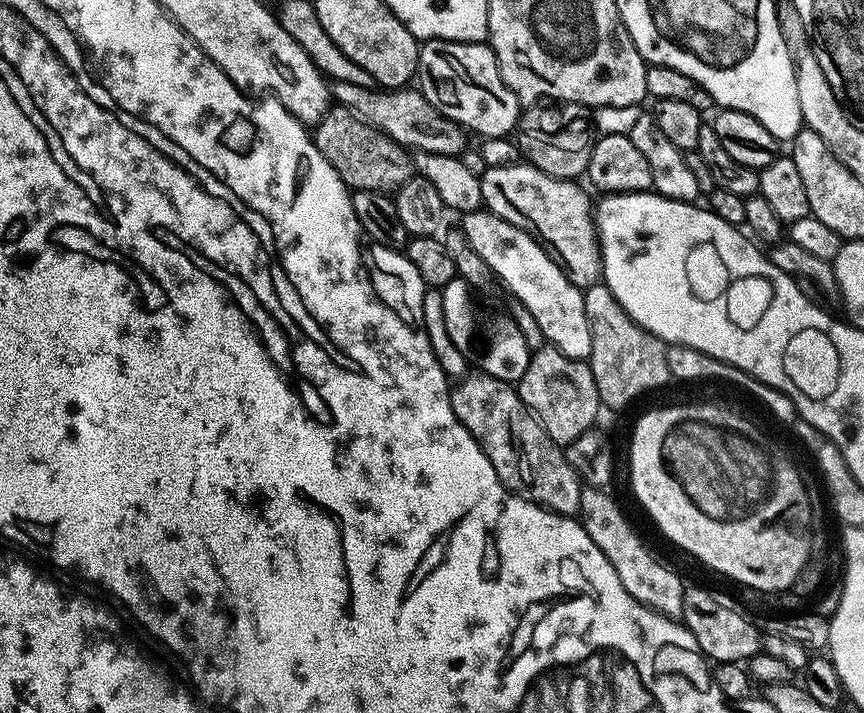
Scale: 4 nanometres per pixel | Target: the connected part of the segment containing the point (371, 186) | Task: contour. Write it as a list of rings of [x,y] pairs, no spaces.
[[[339,106],[329,107],[324,117],[314,126],[316,149],[334,166],[349,189],[361,192],[391,193],[401,188],[414,174],[414,160],[401,144],[394,143],[389,136],[376,128],[366,126],[354,114]]]

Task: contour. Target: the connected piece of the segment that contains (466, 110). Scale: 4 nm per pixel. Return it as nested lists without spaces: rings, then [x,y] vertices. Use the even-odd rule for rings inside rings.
[[[457,40],[423,41],[420,44],[418,90],[424,95],[426,102],[430,102],[430,106],[437,108],[446,118],[450,118],[469,133],[477,132],[480,138],[507,137],[517,127],[522,116],[520,99],[513,94],[510,86],[506,86],[496,56],[484,42],[463,44]]]

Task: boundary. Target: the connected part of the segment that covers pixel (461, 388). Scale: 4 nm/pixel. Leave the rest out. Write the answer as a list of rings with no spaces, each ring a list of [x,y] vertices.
[[[485,374],[477,375],[464,376],[451,389],[452,409],[458,422],[466,426],[466,430],[476,439],[478,446],[486,454],[486,458],[490,458],[490,466],[494,466],[498,478],[509,492],[521,496],[524,500],[529,500],[531,504],[536,504],[539,508],[556,512],[559,516],[575,517],[580,512],[582,481],[567,460],[565,449],[554,443],[550,434],[546,434],[546,430],[540,425],[539,418],[522,402],[519,391],[511,383]]]

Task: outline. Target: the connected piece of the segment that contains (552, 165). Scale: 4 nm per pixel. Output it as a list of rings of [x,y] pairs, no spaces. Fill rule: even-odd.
[[[564,102],[549,108],[552,109],[545,114],[544,124],[536,124],[532,128],[527,118],[519,121],[514,132],[514,141],[521,157],[556,180],[576,180],[583,177],[588,170],[594,143],[593,117],[583,104]]]

